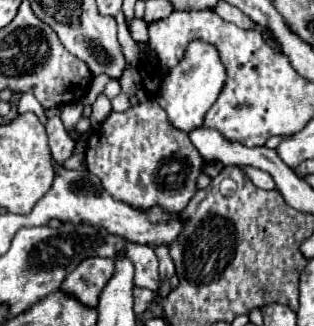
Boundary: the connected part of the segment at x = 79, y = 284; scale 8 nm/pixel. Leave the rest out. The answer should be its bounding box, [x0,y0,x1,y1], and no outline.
[61,257,113,307]

